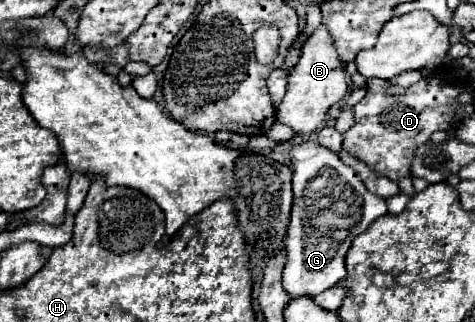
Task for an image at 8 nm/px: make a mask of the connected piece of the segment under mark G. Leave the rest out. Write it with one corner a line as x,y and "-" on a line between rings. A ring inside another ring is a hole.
302,142
292,148
290,152
292,166
294,166
294,202
290,224
286,232
286,252
288,264
284,268
282,286
284,290
298,298
298,296
316,296
326,288
336,286
346,276
344,256
352,244
352,240
362,234
376,218
388,214
386,200
370,194
366,186
362,186
362,178
358,178
356,170
346,166
338,154
330,152
328,148
316,142
-
316,200
314,206
304,206
306,202
-
334,212
334,214
330,214
-
316,216
324,216
328,220
328,228
318,234
312,226

